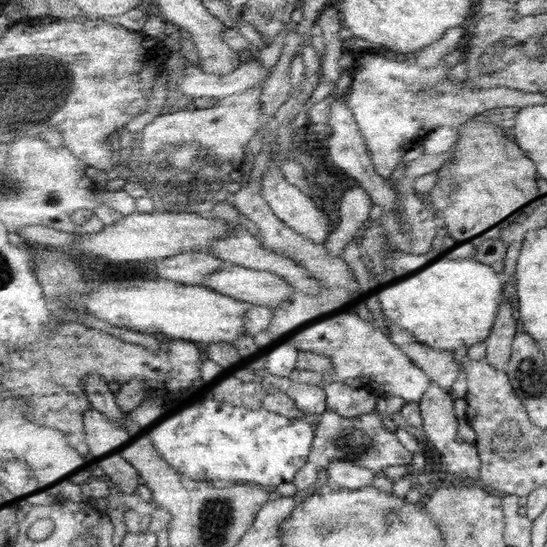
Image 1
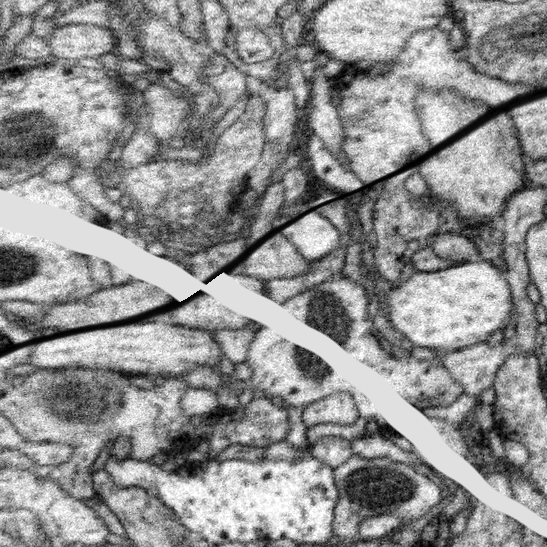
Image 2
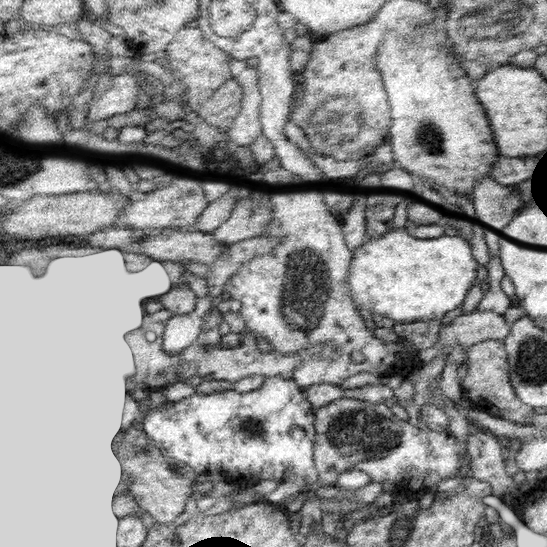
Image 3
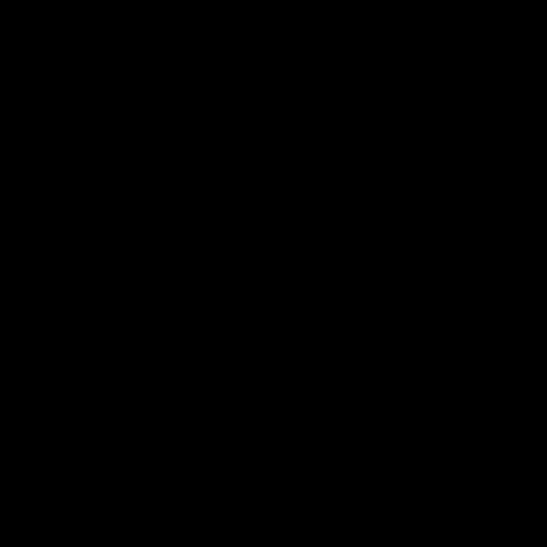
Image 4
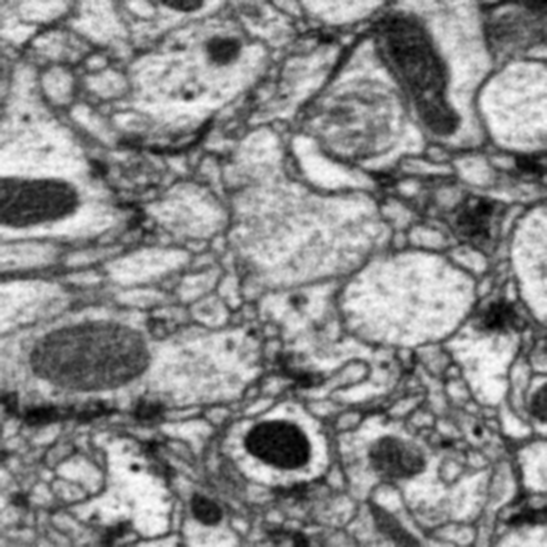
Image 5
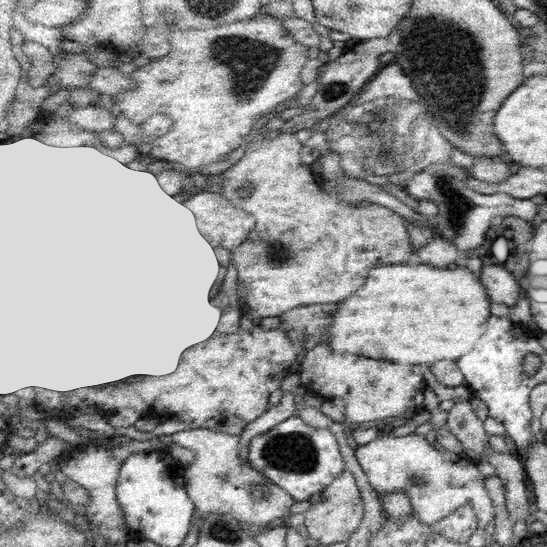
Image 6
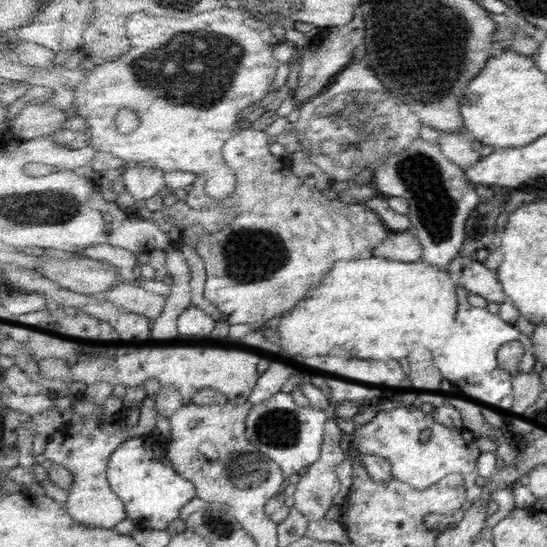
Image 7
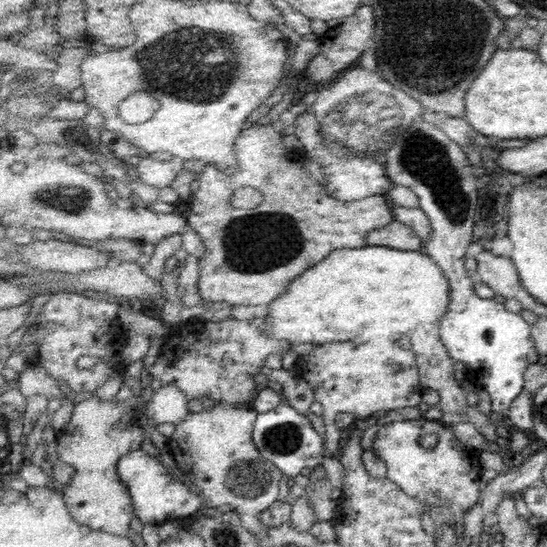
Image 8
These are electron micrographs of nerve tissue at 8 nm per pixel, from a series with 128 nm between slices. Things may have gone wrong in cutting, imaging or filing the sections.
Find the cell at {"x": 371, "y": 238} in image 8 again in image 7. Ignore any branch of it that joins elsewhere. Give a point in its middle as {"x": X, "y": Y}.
{"x": 400, "y": 247}

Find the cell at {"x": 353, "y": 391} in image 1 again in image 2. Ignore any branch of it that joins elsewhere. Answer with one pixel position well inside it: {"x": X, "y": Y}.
{"x": 373, "y": 447}

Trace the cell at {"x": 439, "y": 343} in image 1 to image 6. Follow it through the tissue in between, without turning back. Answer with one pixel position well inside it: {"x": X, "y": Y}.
{"x": 412, "y": 315}

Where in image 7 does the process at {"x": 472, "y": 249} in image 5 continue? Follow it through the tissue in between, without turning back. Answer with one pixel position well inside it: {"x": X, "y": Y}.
{"x": 480, "y": 281}

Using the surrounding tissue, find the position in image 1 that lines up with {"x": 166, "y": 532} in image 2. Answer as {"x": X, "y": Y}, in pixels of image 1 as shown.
{"x": 141, "y": 466}

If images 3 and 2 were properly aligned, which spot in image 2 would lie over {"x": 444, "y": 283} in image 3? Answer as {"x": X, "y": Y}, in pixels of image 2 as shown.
{"x": 470, "y": 308}

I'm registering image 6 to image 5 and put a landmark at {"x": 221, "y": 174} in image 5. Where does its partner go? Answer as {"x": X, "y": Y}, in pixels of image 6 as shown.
{"x": 246, "y": 184}

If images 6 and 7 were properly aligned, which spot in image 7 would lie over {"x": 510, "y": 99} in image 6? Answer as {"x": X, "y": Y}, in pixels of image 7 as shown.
{"x": 481, "y": 82}

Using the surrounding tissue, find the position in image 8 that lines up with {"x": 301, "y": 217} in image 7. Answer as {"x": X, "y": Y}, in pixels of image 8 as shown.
{"x": 311, "y": 205}

